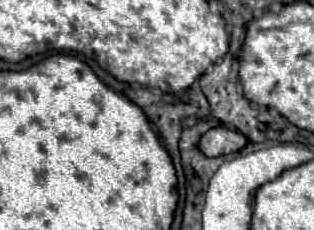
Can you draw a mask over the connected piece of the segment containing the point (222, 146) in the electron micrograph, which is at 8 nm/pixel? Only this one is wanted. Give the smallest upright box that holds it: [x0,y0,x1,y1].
[198,126,248,156]

